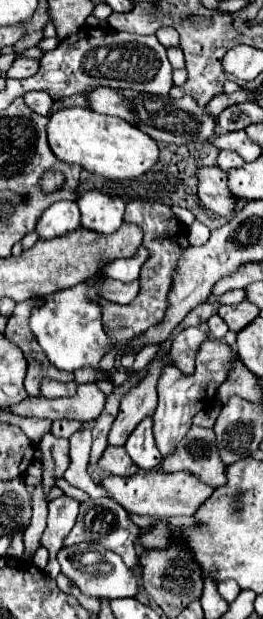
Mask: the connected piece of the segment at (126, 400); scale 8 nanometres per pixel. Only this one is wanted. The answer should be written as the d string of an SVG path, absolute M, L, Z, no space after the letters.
M169 355L165 357L155 357L155 363L149 367L149 373L147 377L135 385L121 401L121 407L119 407L119 415L109 431L109 445L125 445L127 437L133 433L133 429L145 419L145 417L151 417L155 413L155 407L157 407L157 379L161 375L161 367L163 363L169 363Z

